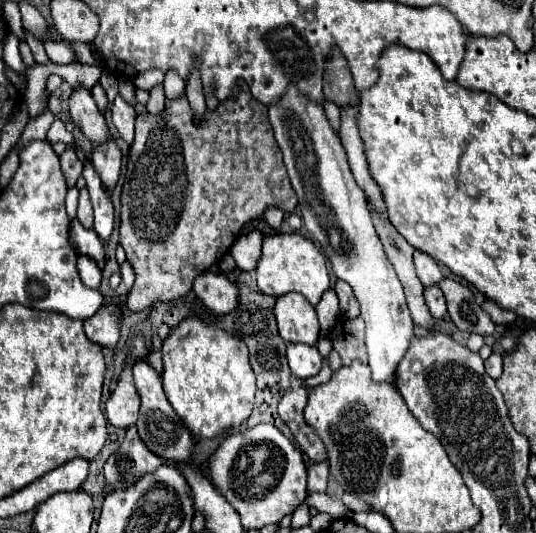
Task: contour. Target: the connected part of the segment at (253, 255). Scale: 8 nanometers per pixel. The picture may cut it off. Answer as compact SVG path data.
M251 230L249 234L243 234L237 238L235 248L231 246L231 256L235 252L235 264L239 270L251 272L255 270L259 258L261 258L261 242L263 242L263 232L261 230Z

